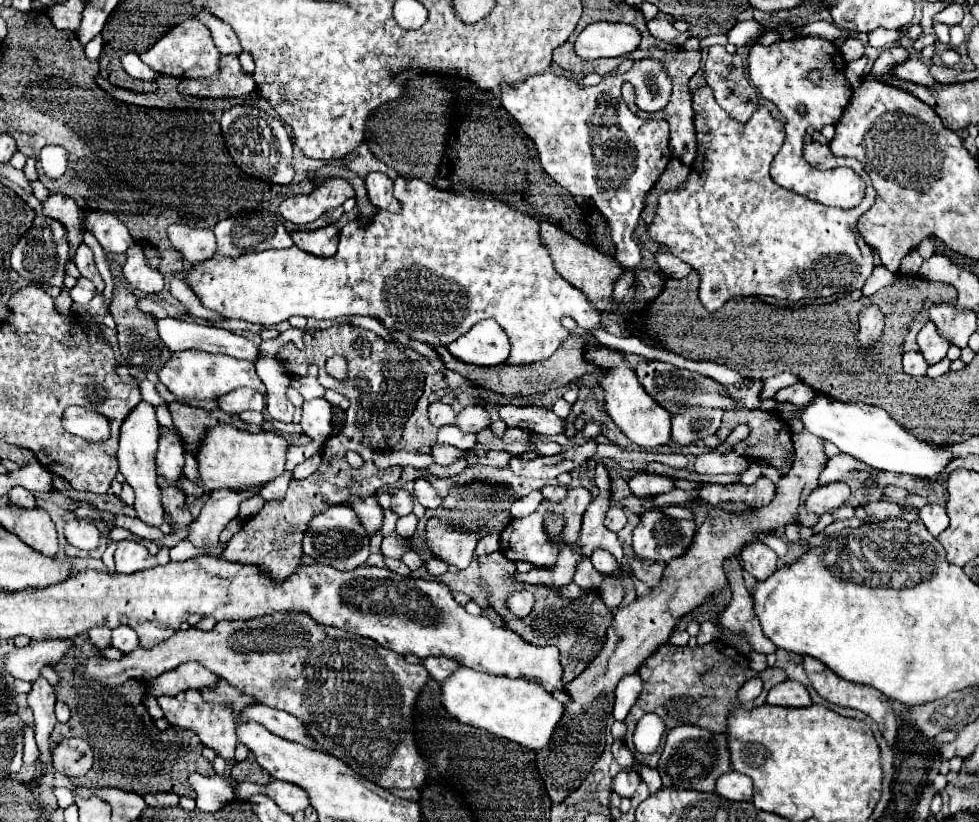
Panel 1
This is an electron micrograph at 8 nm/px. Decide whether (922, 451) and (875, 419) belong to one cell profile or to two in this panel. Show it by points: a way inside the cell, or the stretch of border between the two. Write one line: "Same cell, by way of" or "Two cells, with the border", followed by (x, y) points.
Same cell, by way of (901, 453)

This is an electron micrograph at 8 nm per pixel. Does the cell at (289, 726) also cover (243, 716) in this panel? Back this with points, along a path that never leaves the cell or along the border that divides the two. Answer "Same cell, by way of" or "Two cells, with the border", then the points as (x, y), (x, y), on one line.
Same cell, by way of (281, 726), (265, 718)

